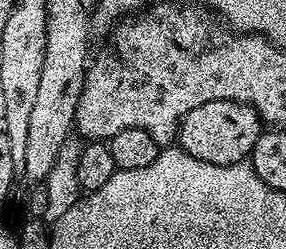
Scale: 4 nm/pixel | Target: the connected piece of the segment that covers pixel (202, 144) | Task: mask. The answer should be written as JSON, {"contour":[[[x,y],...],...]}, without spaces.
{"contour":[[[212,100],[208,104],[200,104],[200,108],[192,108],[180,119],[176,142],[184,152],[196,156],[196,160],[231,166],[249,159],[263,129],[262,117],[248,104],[232,100]]]}

